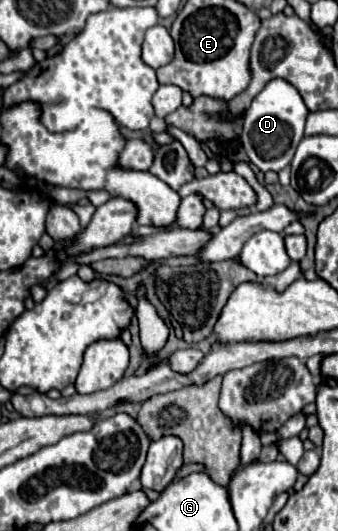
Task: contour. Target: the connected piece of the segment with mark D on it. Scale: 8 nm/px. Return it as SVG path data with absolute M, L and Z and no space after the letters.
M273 79L265 85L265 89L253 99L249 109L243 117L243 129L241 129L241 143L251 159L261 171L281 171L287 167L295 155L295 149L299 141L303 139L305 129L305 117L309 109L305 109L305 103L293 85L285 79Z

